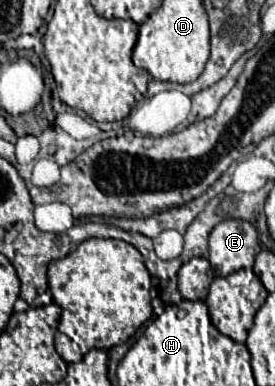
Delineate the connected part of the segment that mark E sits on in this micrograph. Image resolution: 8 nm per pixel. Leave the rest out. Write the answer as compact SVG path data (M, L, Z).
M225 219L217 227L213 227L213 231L209 233L209 263L215 275L225 277L239 269L251 269L255 261L255 253L257 253L255 251L257 241L259 241L257 229L249 221L243 221L243 219Z

